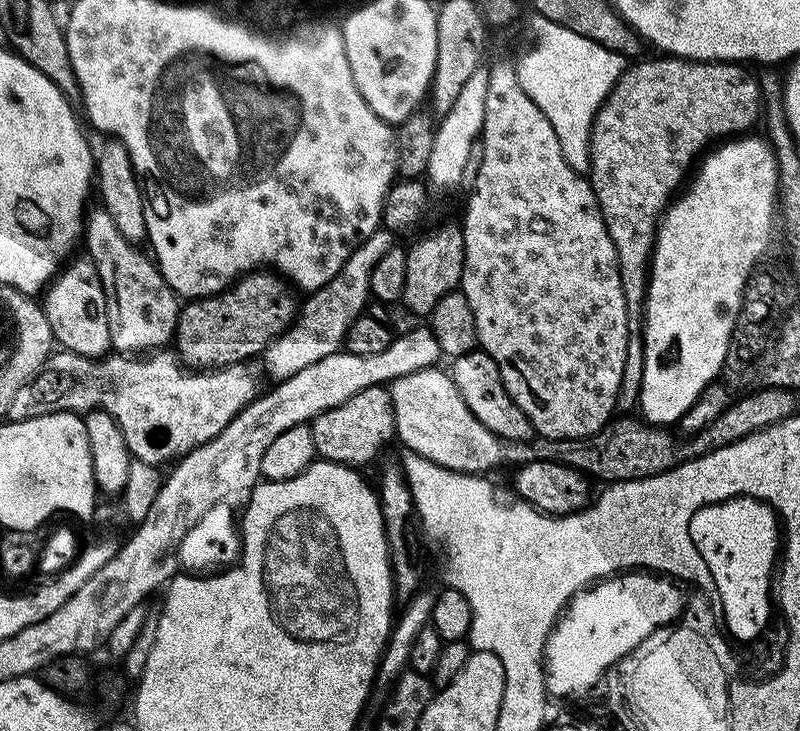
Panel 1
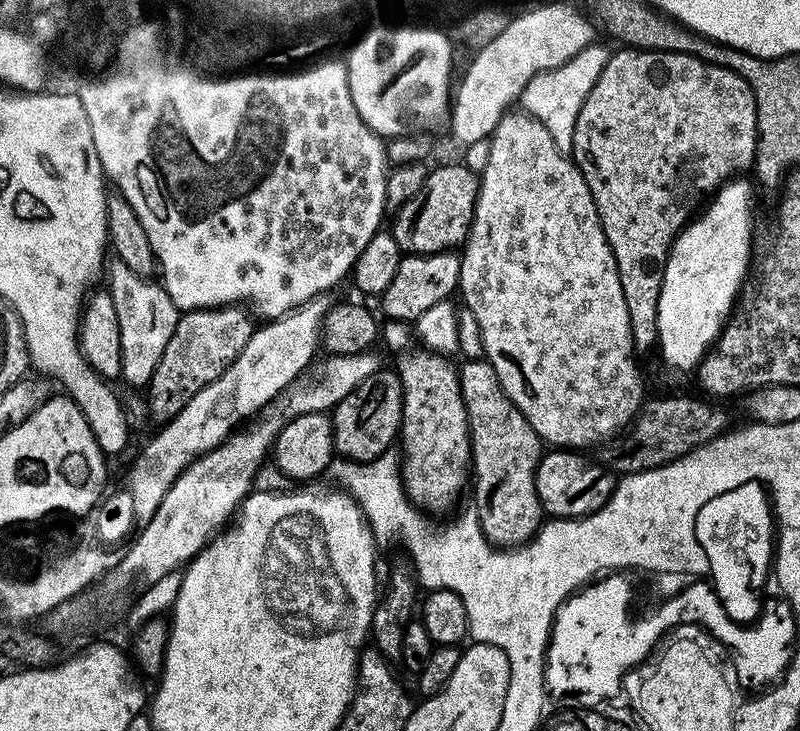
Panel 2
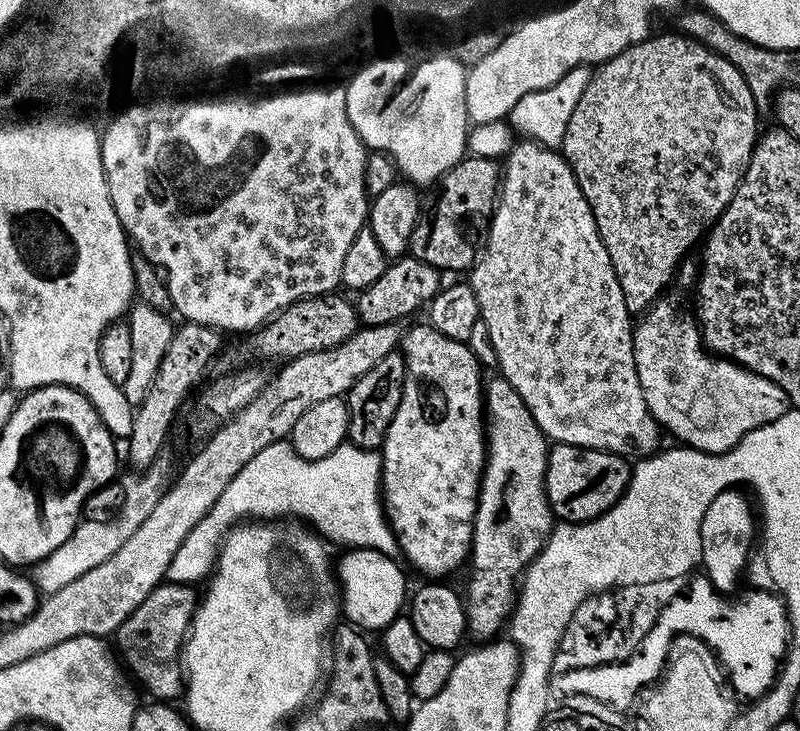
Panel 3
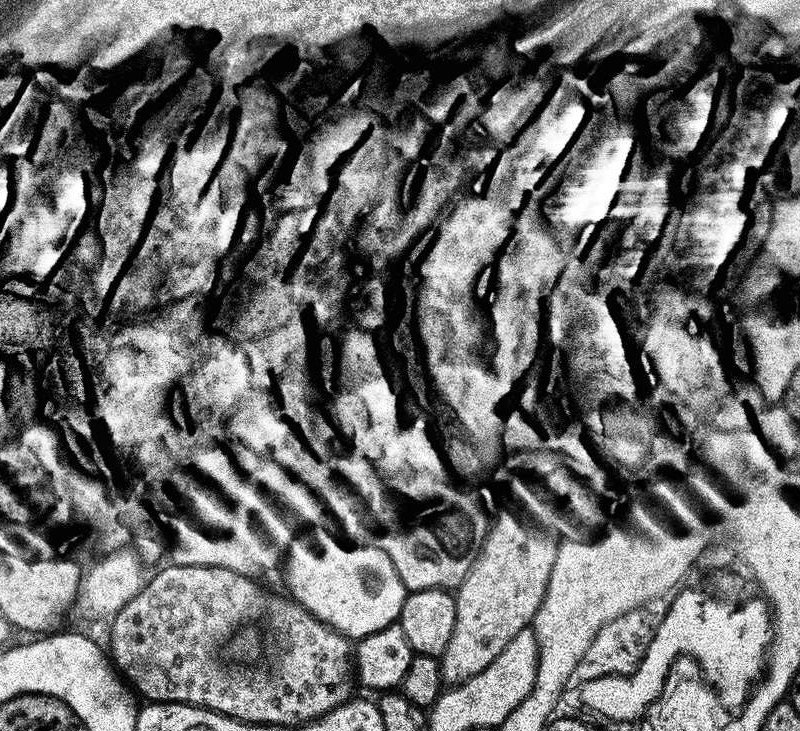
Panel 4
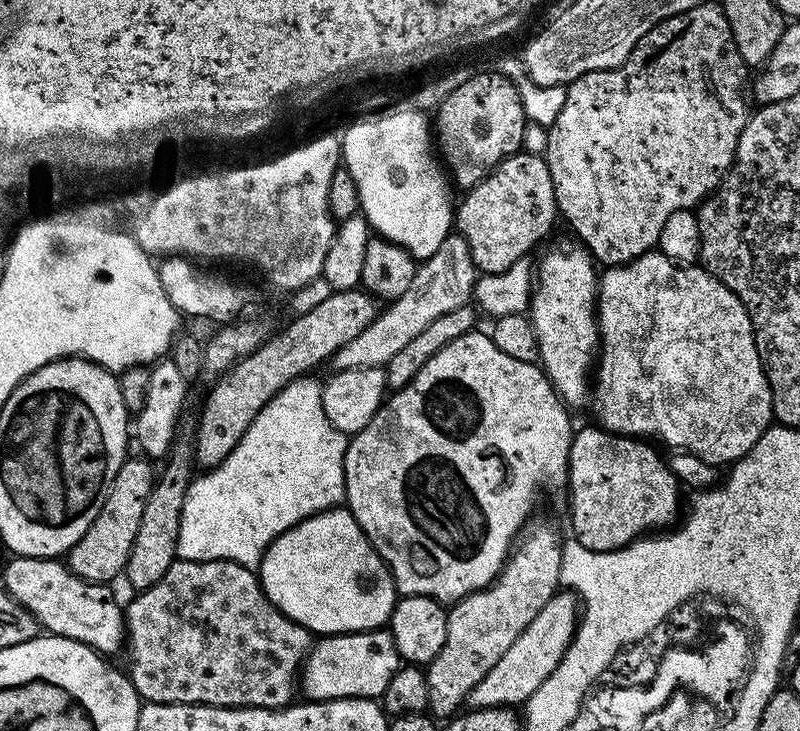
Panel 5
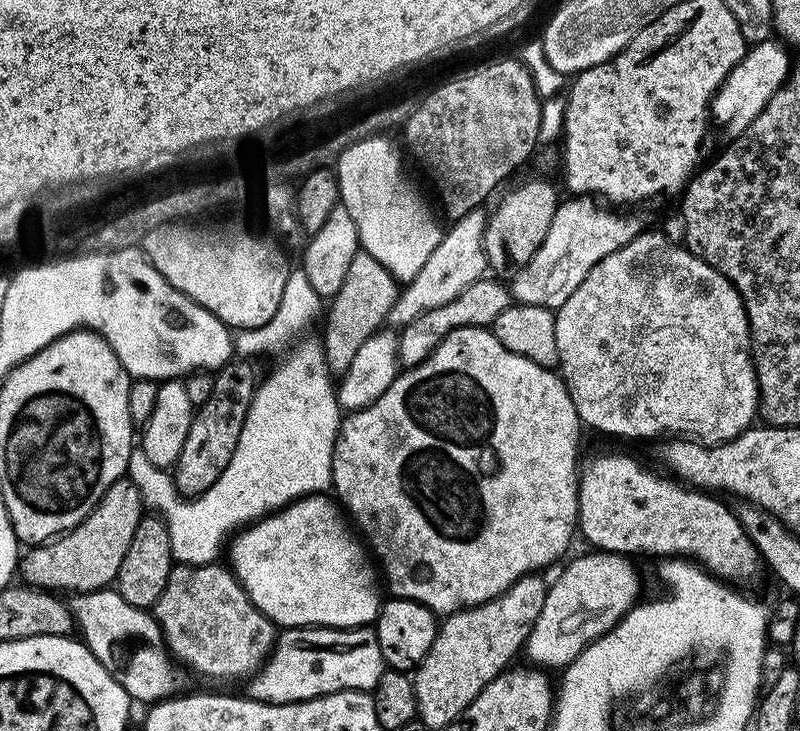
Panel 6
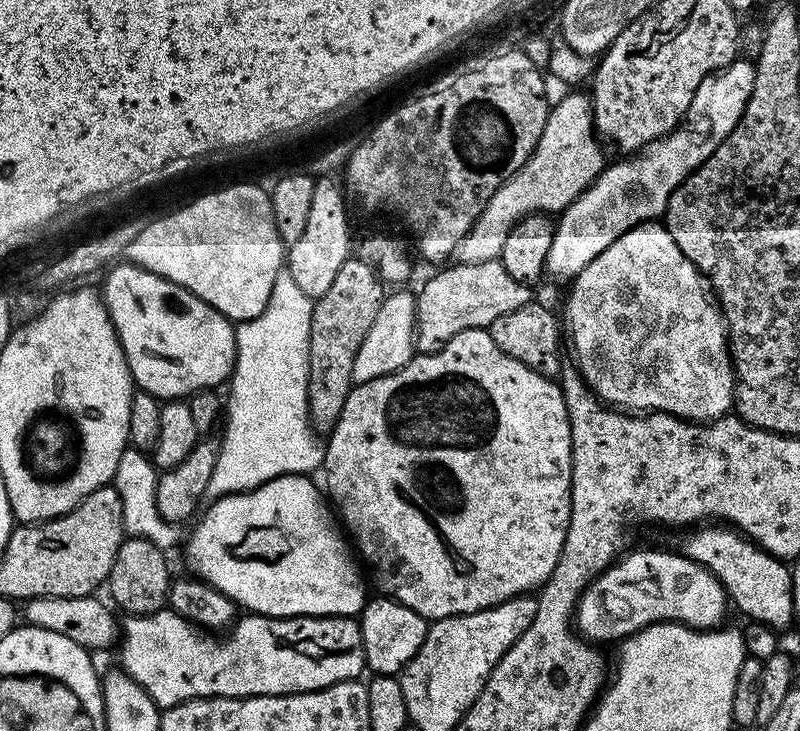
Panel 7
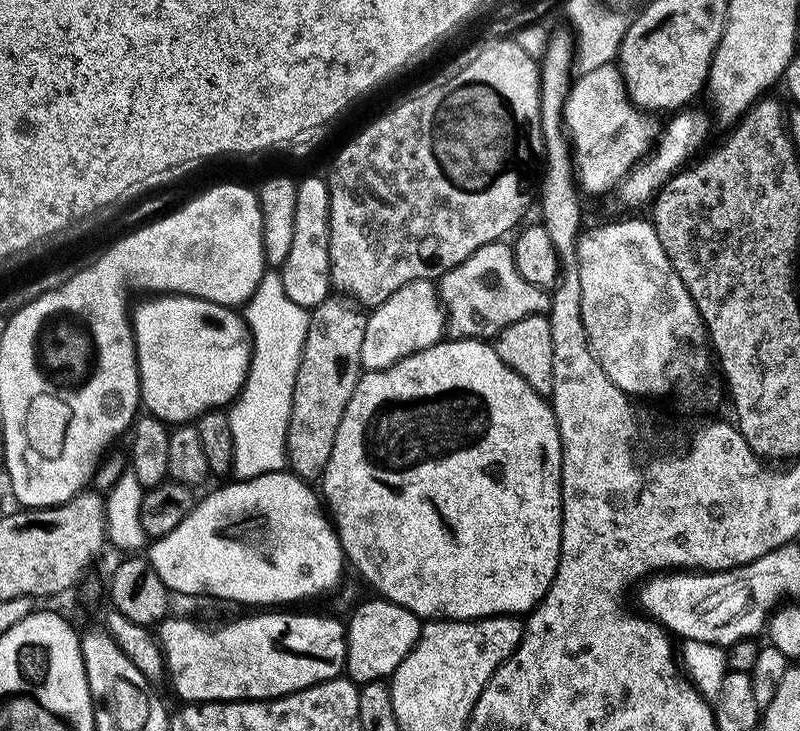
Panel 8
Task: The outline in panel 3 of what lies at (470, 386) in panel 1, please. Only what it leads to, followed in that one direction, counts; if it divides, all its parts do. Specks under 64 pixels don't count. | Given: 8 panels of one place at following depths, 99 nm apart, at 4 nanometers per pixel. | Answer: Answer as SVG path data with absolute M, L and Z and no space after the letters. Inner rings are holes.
M493 376L493 380L489 379L484 389L486 459L484 474L480 478L480 498L476 502L476 521L472 527L472 577L468 580L468 596L466 592L468 632L476 635L480 642L491 641L503 624L505 627L516 603L518 581L527 572L532 559L542 551L554 527L552 507L544 485L550 441L538 422L534 422L534 414L530 414L518 390L514 390L514 386L510 386L510 382L503 376Z

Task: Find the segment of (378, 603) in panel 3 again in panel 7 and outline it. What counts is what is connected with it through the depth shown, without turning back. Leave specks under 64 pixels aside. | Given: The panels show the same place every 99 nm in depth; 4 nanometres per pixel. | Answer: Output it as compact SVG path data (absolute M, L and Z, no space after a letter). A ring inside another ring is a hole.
M308 474L279 476L249 492L234 492L230 496L213 499L210 503L212 505L203 509L204 517L202 512L195 521L196 529L193 530L188 545L187 540L183 545L188 568L192 571L189 573L214 586L241 609L252 614L355 617L366 603L364 580L360 577L361 565L329 501L322 492L320 497L312 479Z

